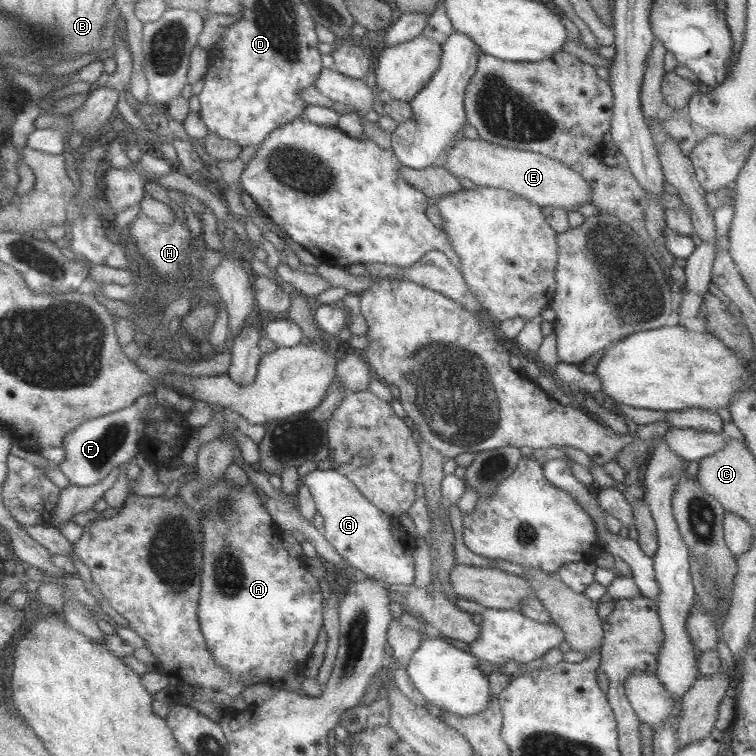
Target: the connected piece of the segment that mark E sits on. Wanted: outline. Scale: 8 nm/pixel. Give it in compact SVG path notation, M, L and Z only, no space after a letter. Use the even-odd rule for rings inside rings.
M463 137L450 145L443 167L457 179L466 178L477 186L513 192L541 208L553 206L573 211L591 198L589 185L568 166L539 153L503 148L481 139Z

